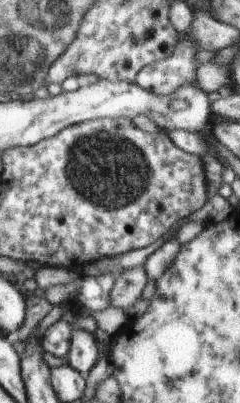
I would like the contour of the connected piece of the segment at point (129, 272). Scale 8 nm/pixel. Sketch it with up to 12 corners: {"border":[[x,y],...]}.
{"border":[[137,265],[115,274],[111,306],[125,310],[141,298],[148,278]]}

